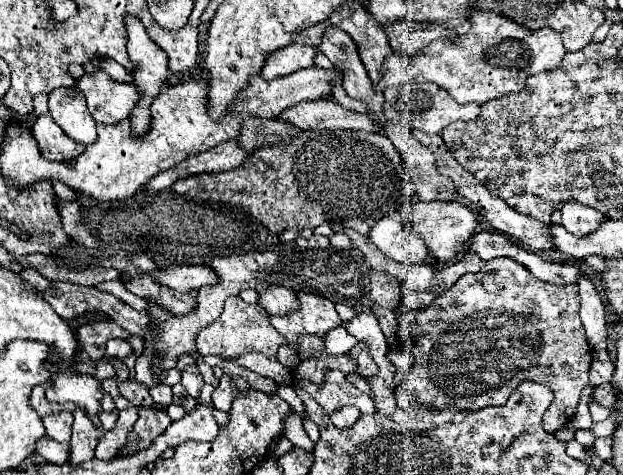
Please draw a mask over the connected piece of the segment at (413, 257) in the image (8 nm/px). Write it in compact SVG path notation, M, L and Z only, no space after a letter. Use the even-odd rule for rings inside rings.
M383 217L381 221L377 221L367 237L391 261L413 265L425 263L429 255L423 239L419 239L419 235L415 235L413 231L407 231L401 221L391 217Z

